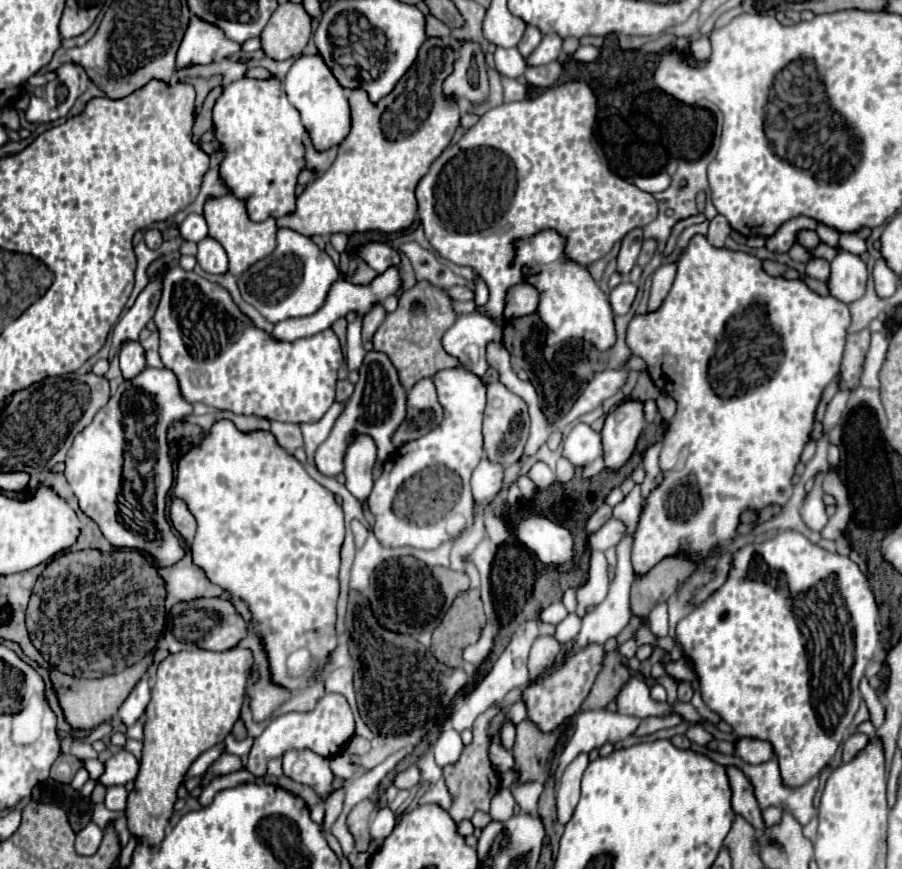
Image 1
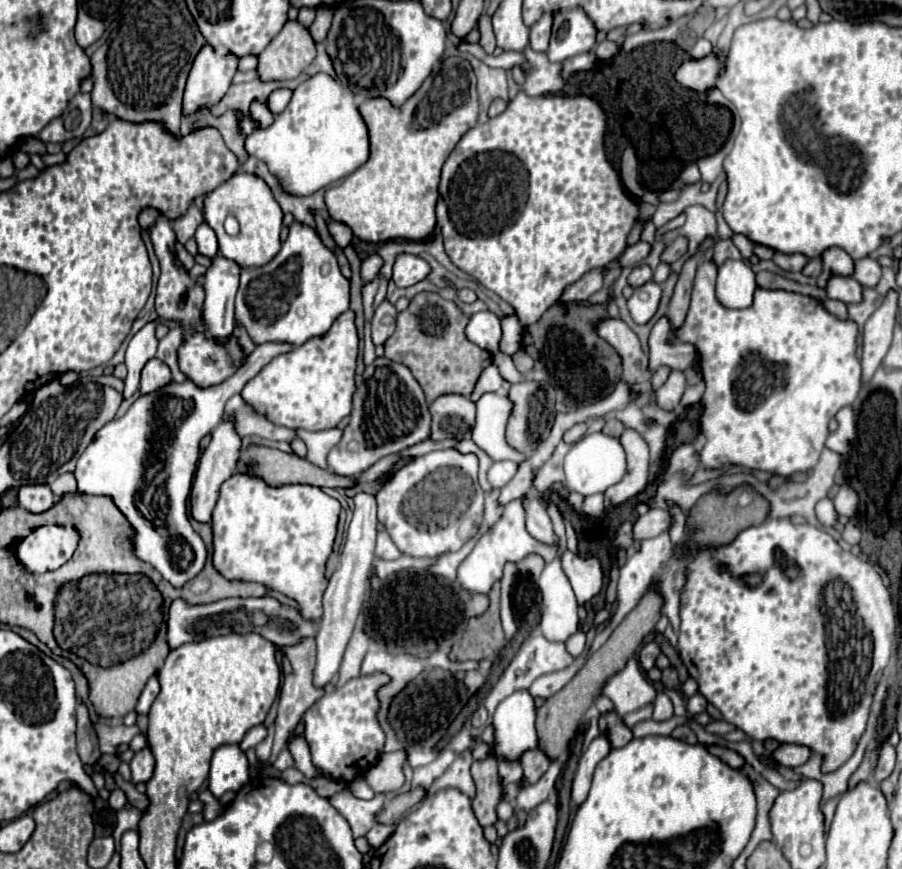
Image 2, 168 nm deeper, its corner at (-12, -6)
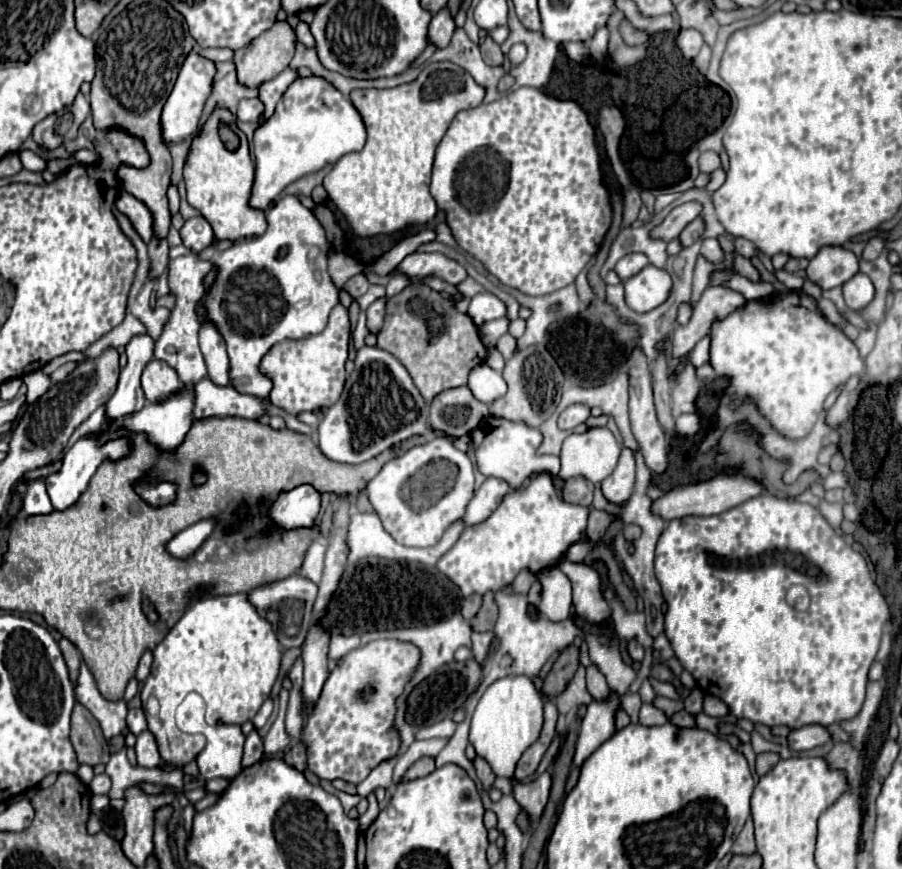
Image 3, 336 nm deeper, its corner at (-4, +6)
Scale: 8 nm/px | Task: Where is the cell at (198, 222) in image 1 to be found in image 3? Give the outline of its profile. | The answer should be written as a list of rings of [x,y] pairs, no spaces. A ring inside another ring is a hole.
[[[192,217],[184,223],[182,231],[182,241],[184,245],[194,251],[194,253],[200,253],[204,251],[212,241],[214,241],[214,233],[212,233],[212,227],[210,223],[204,219],[204,217]]]

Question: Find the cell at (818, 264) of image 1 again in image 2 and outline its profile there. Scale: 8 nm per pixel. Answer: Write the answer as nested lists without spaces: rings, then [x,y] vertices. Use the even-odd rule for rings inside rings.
[[[832,277],[826,287],[830,299],[842,303],[860,303],[862,301],[862,285],[852,277]]]

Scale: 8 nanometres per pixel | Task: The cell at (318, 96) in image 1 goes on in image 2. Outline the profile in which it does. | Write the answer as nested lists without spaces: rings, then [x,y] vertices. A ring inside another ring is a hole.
[[[318,73],[300,83],[288,107],[266,129],[246,139],[246,151],[268,165],[280,187],[298,197],[312,195],[330,183],[350,175],[370,157],[368,129],[352,93],[340,81]]]

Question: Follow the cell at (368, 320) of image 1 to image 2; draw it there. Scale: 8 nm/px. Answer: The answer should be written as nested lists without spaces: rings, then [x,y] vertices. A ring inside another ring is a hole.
[[[382,301],[378,305],[378,309],[374,311],[374,319],[372,319],[372,339],[374,345],[382,345],[396,329],[396,315],[398,311],[394,309],[394,305],[390,301]]]

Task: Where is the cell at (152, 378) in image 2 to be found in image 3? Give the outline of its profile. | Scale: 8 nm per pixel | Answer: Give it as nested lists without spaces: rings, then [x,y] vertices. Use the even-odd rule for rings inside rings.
[[[150,359],[142,371],[142,389],[148,401],[162,401],[170,393],[180,391],[182,381],[178,381],[178,375],[166,365],[166,361]]]

